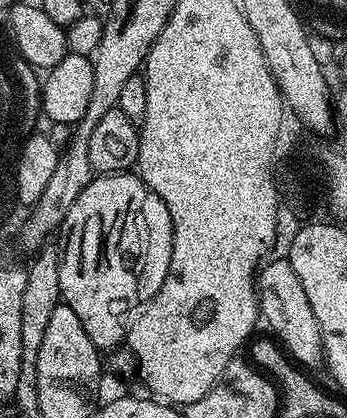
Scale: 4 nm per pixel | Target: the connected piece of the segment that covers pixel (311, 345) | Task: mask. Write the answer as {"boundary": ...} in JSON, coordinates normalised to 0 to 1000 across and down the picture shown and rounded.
{"boundary":[[[778,622],[746,646],[735,665],[744,708],[744,742],[755,766],[793,797],[790,809],[821,835],[824,847],[859,873],[879,883],[925,878],[934,871],[934,825],[919,768],[908,744],[876,703],[873,682],[830,622]]]}

